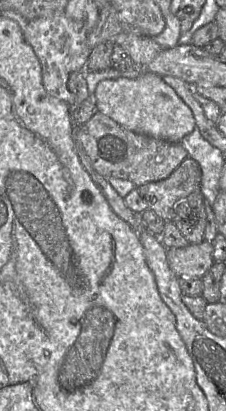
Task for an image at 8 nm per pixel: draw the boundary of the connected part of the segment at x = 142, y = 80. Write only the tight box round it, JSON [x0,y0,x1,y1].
[94,69,196,143]

